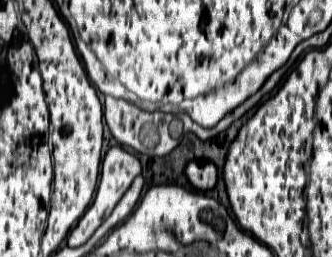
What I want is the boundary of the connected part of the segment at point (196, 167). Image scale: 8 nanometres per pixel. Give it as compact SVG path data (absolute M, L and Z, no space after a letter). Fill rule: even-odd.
M205 159L191 161L191 163L185 167L185 173L187 173L189 183L191 183L195 189L201 189L201 191L213 189L213 187L217 185L217 177L219 177L215 163L205 161Z

